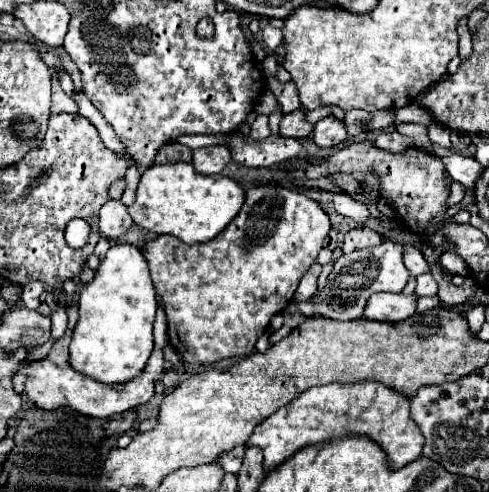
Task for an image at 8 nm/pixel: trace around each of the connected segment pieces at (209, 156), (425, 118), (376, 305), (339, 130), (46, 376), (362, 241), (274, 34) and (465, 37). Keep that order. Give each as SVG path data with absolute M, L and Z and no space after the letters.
M213 145L213 147L201 147L193 151L193 167L201 175L213 175L221 173L227 163L231 163L229 149L225 145Z
M411 103L407 107L401 107L395 111L395 123L421 123L425 127L429 127L433 123L433 115L421 107L419 103Z
M375 293L365 307L365 317L385 323L405 321L417 313L417 299L415 293Z
M329 115L327 119L321 119L315 125L313 131L313 141L317 147L329 149L329 147L337 147L347 139L347 131L345 131L345 123L337 121L333 115Z
M69 279L63 283L63 293L65 293L65 299L63 299L63 305L67 307L67 315L69 315L69 323L67 323L67 329L65 329L65 335L61 339L57 339L47 357L41 359L41 361L33 361L29 367L27 367L27 373L25 373L25 395L43 411L53 411L53 409L59 409L59 407L69 407L81 415L87 415L87 417L111 417L115 413L123 413L127 409L135 409L139 405L145 405L153 393L155 393L155 381L163 375L163 347L167 345L167 319L165 319L165 313L163 309L159 307L157 309L157 317L155 317L155 349L153 349L153 355L149 359L149 365L147 369L143 371L143 375L135 377L133 381L127 381L123 385L101 385L97 381L91 381L91 377L85 377L77 371L73 371L73 367L69 367L67 363L67 347L69 347L69 341L71 341L71 335L73 335L73 327L77 323L77 285Z
M355 227L353 231L349 231L345 235L343 253L351 253L357 249L375 247L375 245L381 245L381 235L377 231L371 231L369 227Z
M267 25L267 27L261 29L261 33L263 33L263 41L265 41L265 45L267 45L271 51L275 51L277 45L281 43L281 29L275 29L275 27Z
M463 18L458 22L457 32L459 34L459 50L458 56L461 61L464 61L473 52L472 38L469 33L468 19Z

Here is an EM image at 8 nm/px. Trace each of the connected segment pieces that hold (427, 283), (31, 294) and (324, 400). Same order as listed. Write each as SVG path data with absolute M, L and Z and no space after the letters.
M423 273L417 277L417 289L415 293L419 297L425 297L425 295L437 295L437 281L431 277L431 273Z
M29 281L29 285L23 287L23 295L21 295L21 301L27 309L37 309L41 305L41 293L45 293L43 289L43 283L41 281Z
M373 381L311 387L295 401L267 417L261 425L257 425L253 437L249 439L249 445L263 449L263 467L265 471L271 471L289 461L299 449L327 443L343 435L367 437L377 443L385 451L389 469L405 467L407 463L415 461L423 449L423 435L409 417L409 399Z

